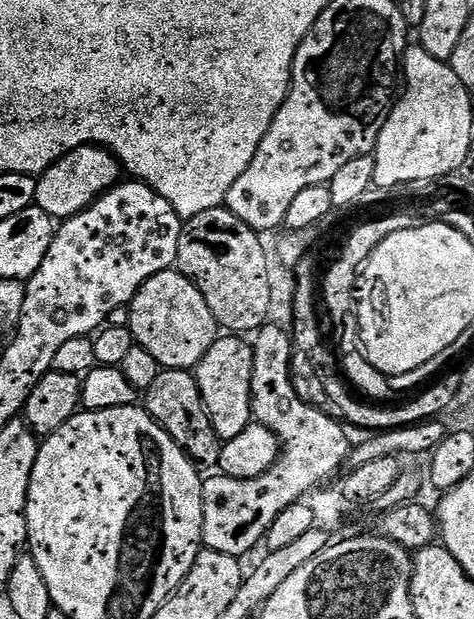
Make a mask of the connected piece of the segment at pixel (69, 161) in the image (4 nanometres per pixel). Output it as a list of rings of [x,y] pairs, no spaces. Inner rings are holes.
[[[81,146],[53,162],[38,178],[35,203],[55,220],[65,220],[84,212],[107,190],[120,181],[120,163],[109,150],[100,146]]]

